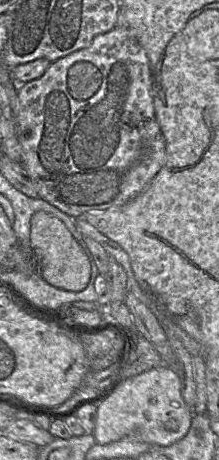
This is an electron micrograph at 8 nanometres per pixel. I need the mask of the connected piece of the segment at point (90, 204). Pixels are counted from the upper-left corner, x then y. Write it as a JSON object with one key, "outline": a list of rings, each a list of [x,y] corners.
{"outline":[[[122,24],[106,33],[97,35],[89,47],[52,62],[40,78],[19,84],[17,95],[19,99],[17,137],[22,148],[21,164],[28,172],[39,198],[72,218],[79,217],[89,210],[107,210],[130,202],[146,189],[165,163],[166,144],[156,118],[149,59],[143,47]]]}

